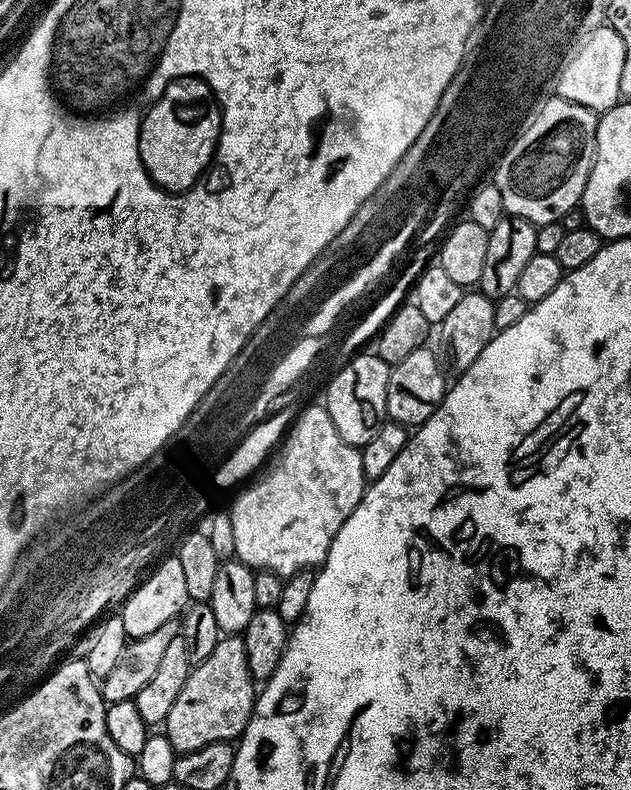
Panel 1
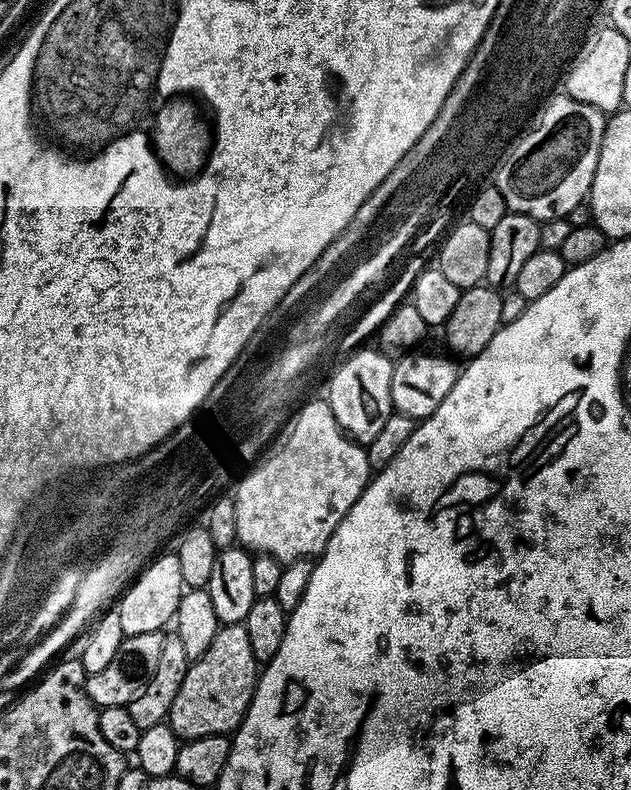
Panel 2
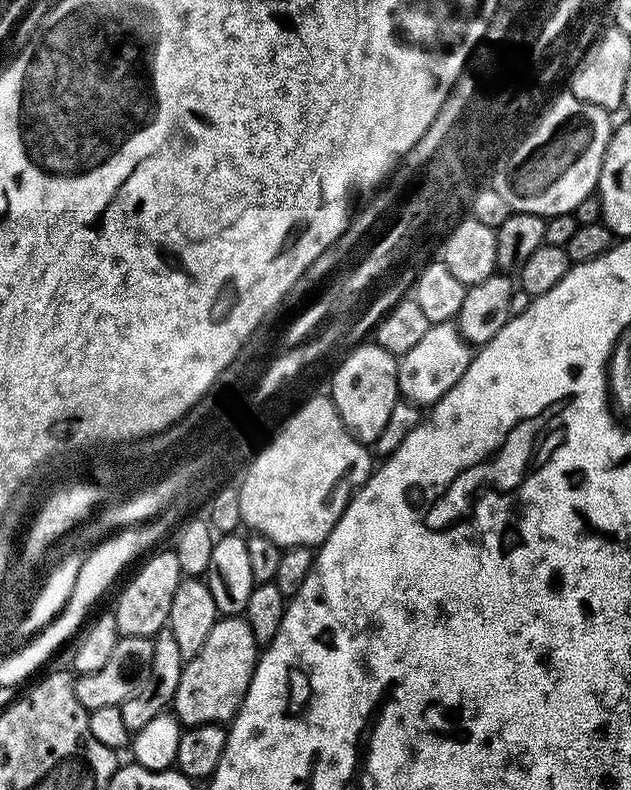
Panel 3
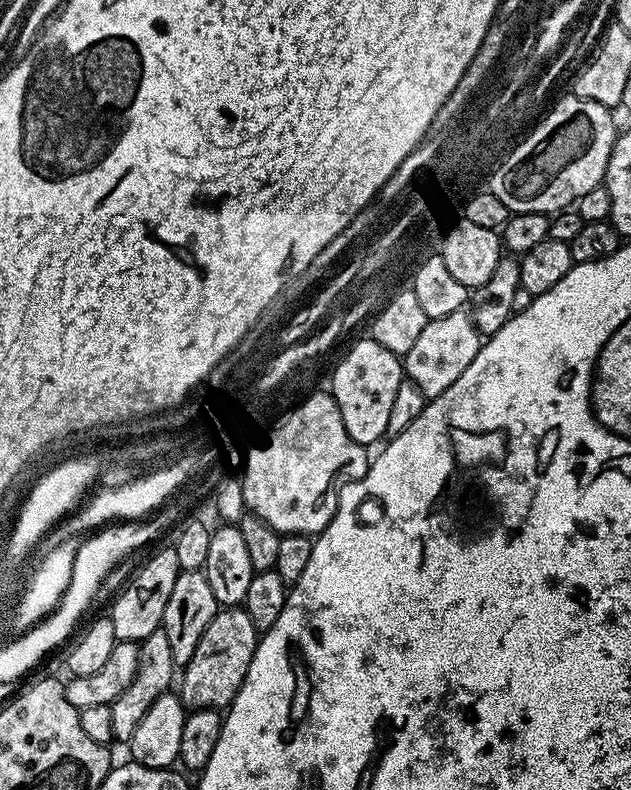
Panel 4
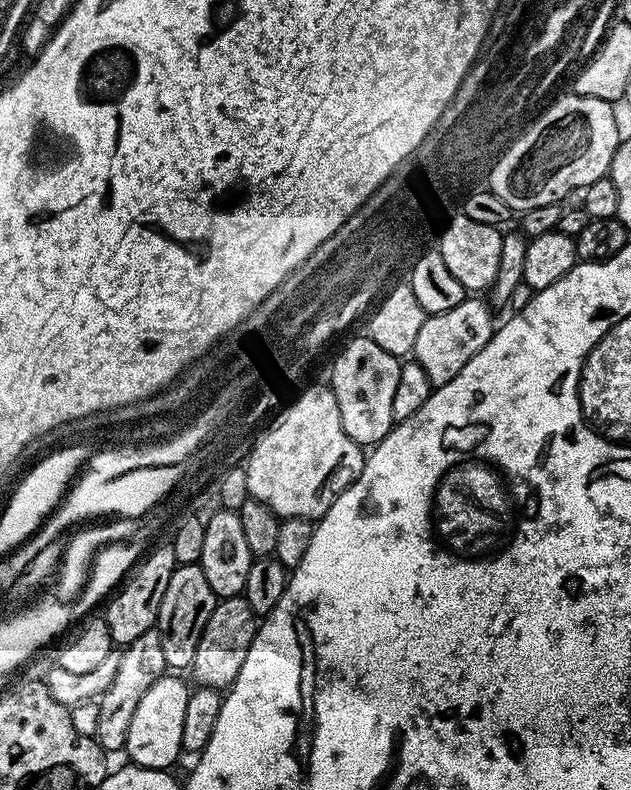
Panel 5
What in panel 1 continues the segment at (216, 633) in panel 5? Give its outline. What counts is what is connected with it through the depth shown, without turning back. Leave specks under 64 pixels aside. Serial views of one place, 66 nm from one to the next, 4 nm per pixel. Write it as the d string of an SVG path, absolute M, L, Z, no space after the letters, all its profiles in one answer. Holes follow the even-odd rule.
M221 635L210 658L195 665L186 678L182 694L178 694L170 714L166 714L162 735L178 754L202 750L202 746L210 746L214 742L239 741L252 717L257 695L257 685L248 673L243 635Z

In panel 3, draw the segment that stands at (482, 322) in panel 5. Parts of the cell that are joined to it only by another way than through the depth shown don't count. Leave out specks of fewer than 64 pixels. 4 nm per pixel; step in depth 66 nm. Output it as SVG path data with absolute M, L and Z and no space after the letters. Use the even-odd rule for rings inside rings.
M455 323L429 324L421 340L398 358L396 373L400 396L411 404L437 404L460 381L462 374L466 374L473 355L473 345L460 337Z

